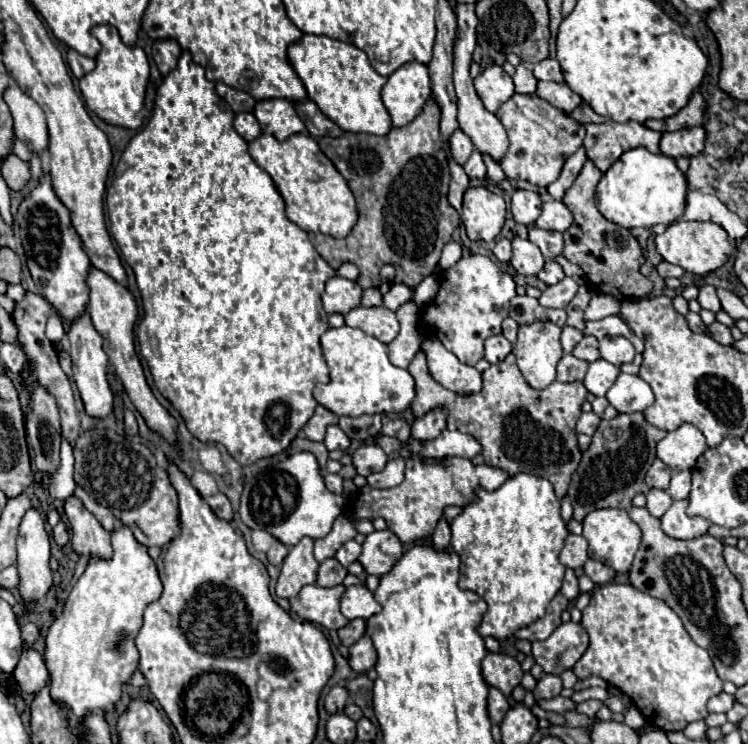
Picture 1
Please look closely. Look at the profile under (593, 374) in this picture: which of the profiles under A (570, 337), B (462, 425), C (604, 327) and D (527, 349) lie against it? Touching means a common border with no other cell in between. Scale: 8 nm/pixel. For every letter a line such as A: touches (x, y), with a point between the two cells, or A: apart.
A: apart
B: touches (585, 387)
C: apart
D: apart

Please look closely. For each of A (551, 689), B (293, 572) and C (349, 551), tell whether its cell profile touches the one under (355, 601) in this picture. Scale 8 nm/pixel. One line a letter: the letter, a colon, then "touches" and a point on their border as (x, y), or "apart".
A: apart
B: apart
C: apart

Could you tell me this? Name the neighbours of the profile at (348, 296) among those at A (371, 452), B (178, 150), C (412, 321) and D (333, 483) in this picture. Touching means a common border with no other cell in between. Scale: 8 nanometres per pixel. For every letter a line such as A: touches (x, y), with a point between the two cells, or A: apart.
A: apart
B: touches (323, 291)
C: apart
D: apart

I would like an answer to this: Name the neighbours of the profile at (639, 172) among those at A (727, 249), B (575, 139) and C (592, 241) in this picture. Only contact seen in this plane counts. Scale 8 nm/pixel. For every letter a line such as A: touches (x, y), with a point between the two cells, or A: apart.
A: touches (674, 221)
B: apart
C: touches (602, 213)

